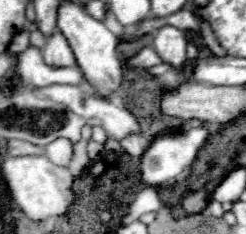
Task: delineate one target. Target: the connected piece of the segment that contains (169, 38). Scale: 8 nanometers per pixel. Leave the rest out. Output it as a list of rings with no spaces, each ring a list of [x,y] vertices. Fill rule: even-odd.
[[[164,25],[154,35],[154,51],[162,57],[164,63],[174,65],[176,69],[182,69],[186,63],[186,35],[184,31]]]

